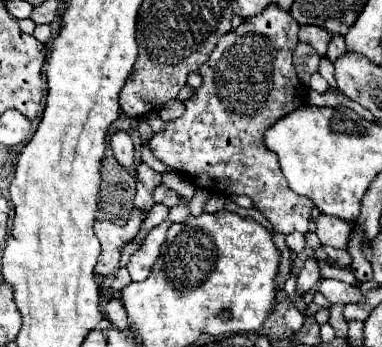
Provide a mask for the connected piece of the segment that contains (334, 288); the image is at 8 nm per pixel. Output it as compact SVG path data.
M324 279L320 285L320 293L330 301L330 303L360 303L364 299L362 291L358 287L350 287L342 281L334 281L334 279Z

